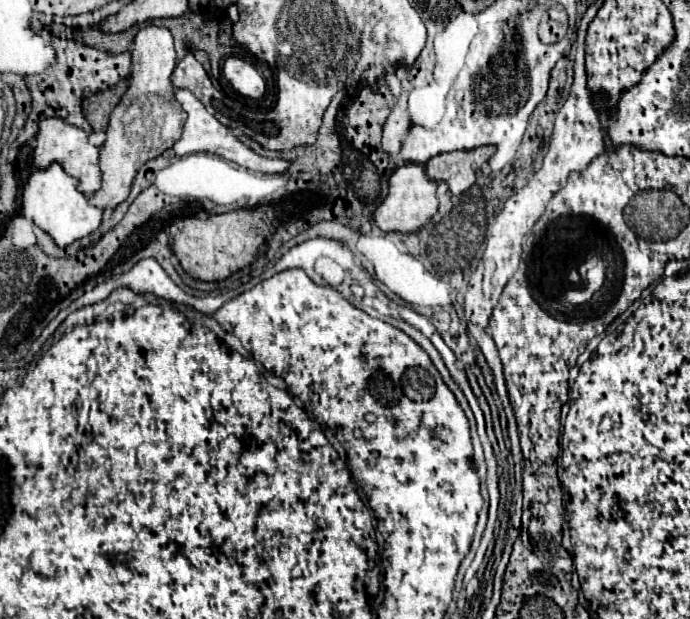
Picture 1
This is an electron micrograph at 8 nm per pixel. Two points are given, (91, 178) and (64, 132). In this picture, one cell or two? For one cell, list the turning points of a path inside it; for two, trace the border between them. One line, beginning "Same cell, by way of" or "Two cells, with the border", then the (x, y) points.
Same cell, by way of (84, 155)

